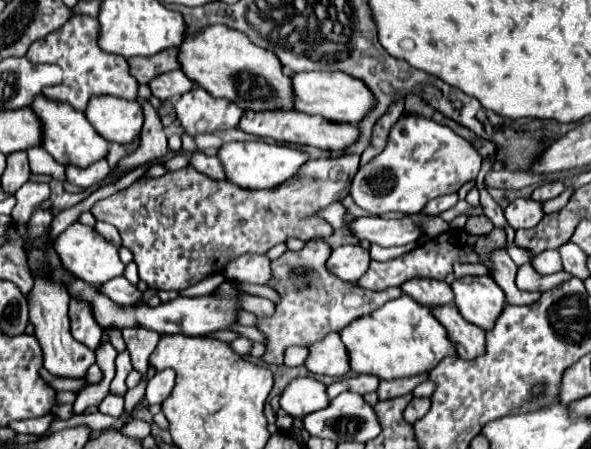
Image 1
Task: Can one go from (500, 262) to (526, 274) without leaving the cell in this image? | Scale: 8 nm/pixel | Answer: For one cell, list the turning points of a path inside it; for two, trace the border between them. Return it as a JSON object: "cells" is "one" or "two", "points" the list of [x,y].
{"cells":"two","points":[[517,268],[517,288],[519,288],[520,291],[539,291],[540,293],[542,293]]}

